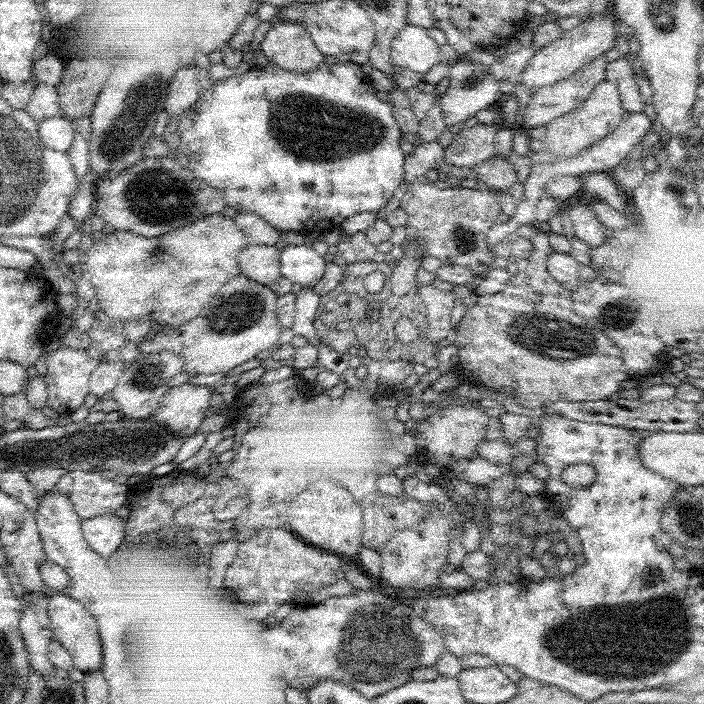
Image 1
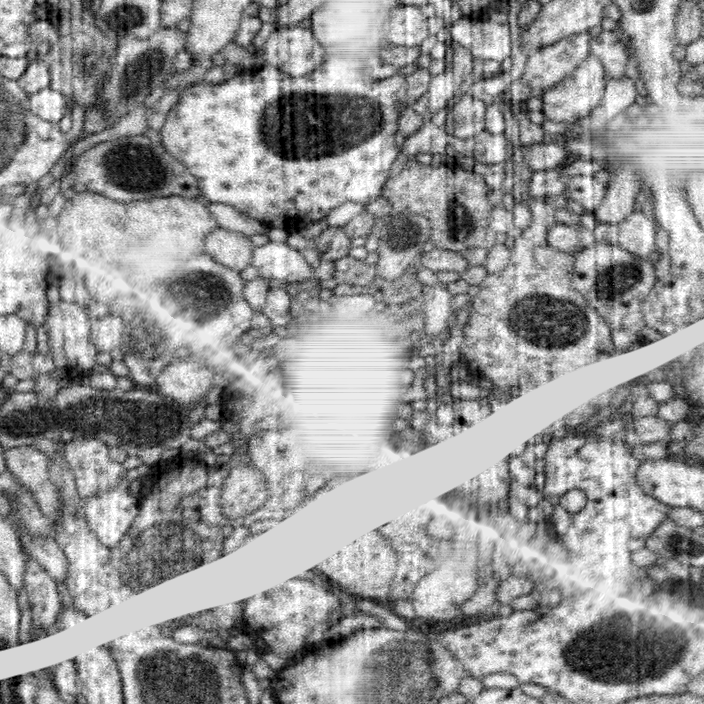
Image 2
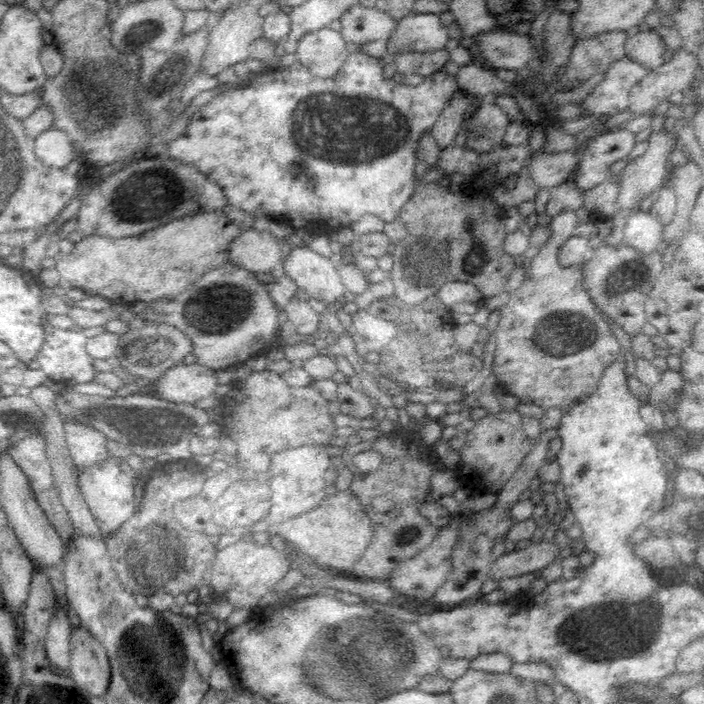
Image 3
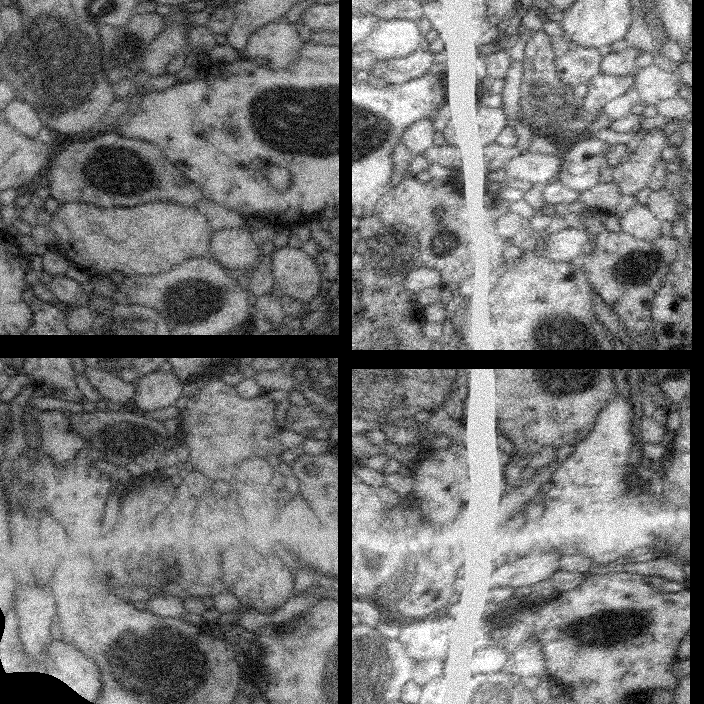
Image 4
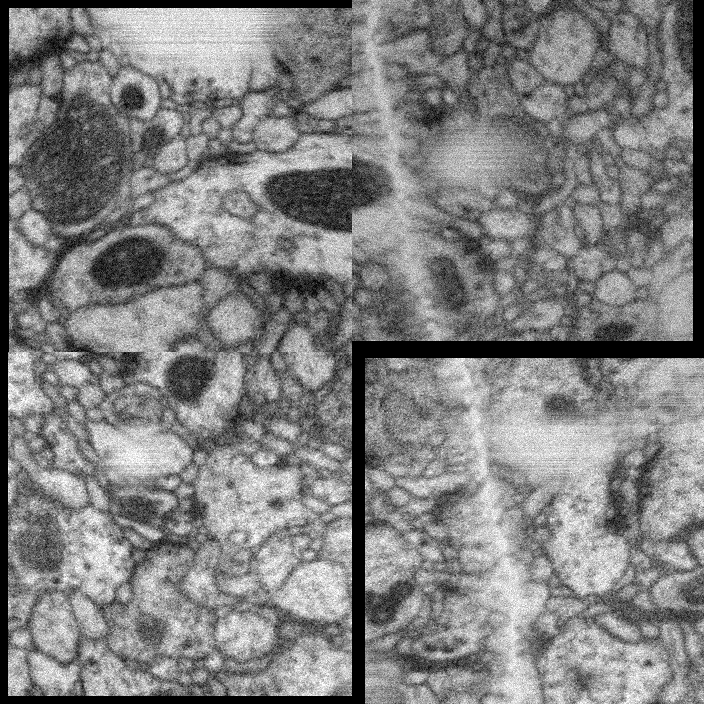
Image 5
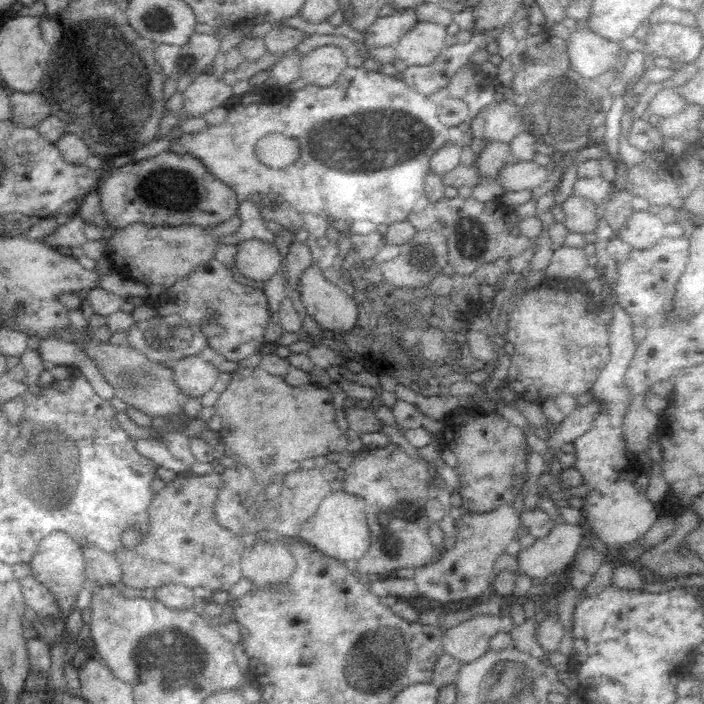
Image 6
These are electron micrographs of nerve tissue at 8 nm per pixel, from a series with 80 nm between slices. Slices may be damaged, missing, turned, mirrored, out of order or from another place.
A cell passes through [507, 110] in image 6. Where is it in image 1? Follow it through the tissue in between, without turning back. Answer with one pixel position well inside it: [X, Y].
[472, 145]

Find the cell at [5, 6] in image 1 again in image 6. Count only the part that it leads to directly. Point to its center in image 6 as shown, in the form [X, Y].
[20, 56]

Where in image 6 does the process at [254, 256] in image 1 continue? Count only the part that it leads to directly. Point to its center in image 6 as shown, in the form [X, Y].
[258, 260]

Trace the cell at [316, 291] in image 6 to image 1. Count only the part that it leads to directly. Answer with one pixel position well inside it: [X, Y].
[303, 266]

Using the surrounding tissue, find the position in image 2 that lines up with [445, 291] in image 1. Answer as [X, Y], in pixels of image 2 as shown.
[441, 278]

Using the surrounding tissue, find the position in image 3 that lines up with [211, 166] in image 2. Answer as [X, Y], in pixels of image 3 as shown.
[232, 172]

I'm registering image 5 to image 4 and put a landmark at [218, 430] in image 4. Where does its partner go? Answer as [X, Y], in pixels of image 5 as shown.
[236, 502]

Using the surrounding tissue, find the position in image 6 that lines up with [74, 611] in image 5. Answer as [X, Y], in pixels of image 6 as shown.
[77, 544]

